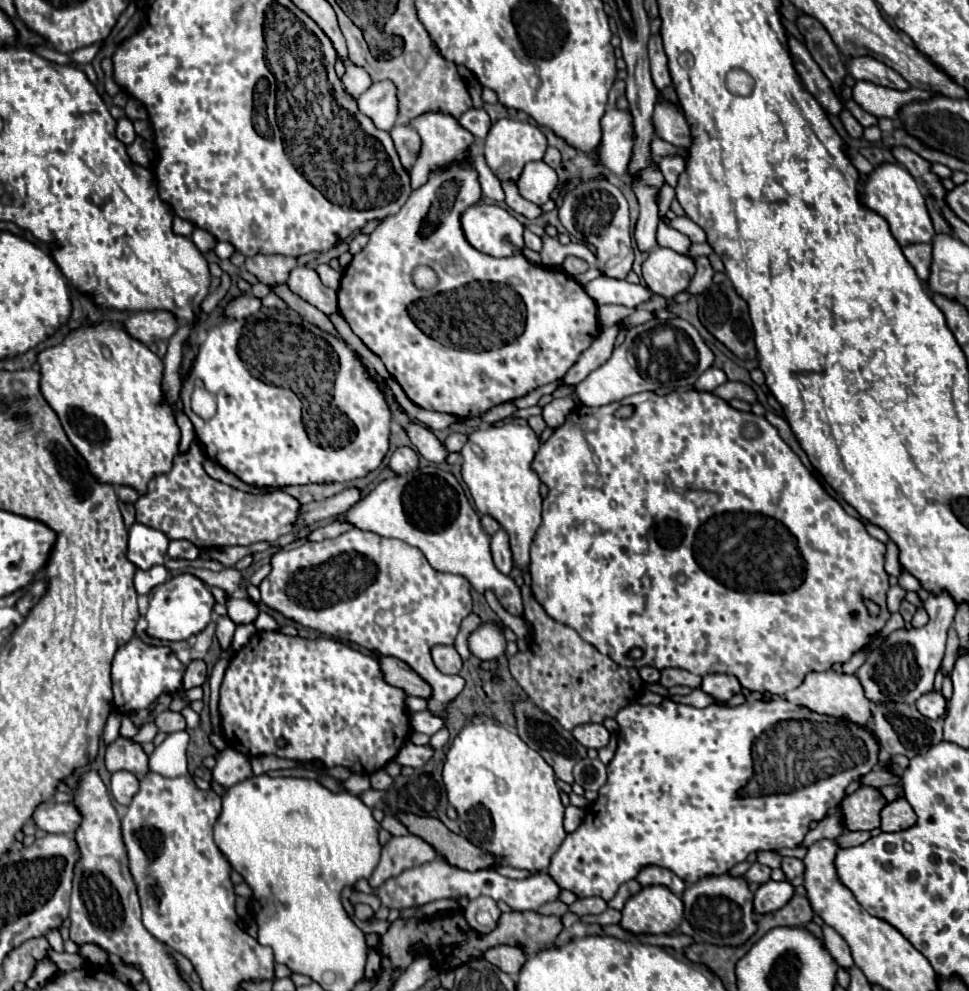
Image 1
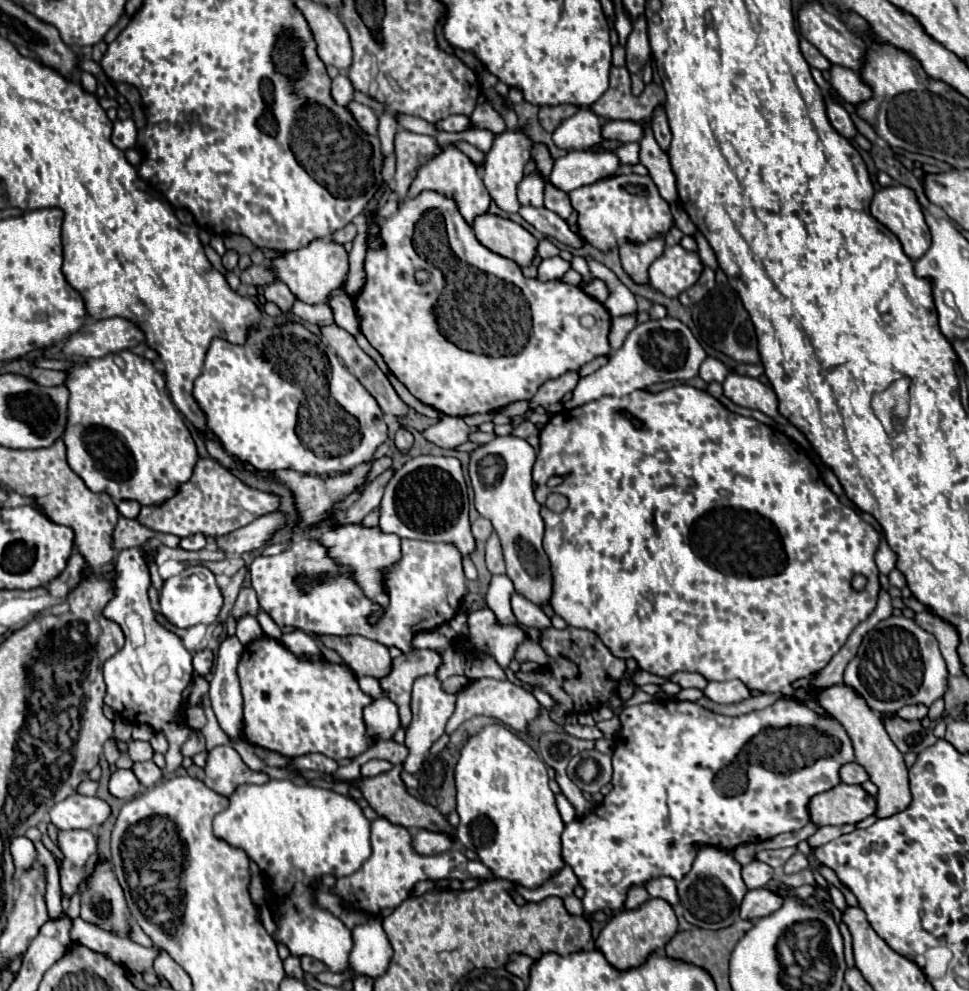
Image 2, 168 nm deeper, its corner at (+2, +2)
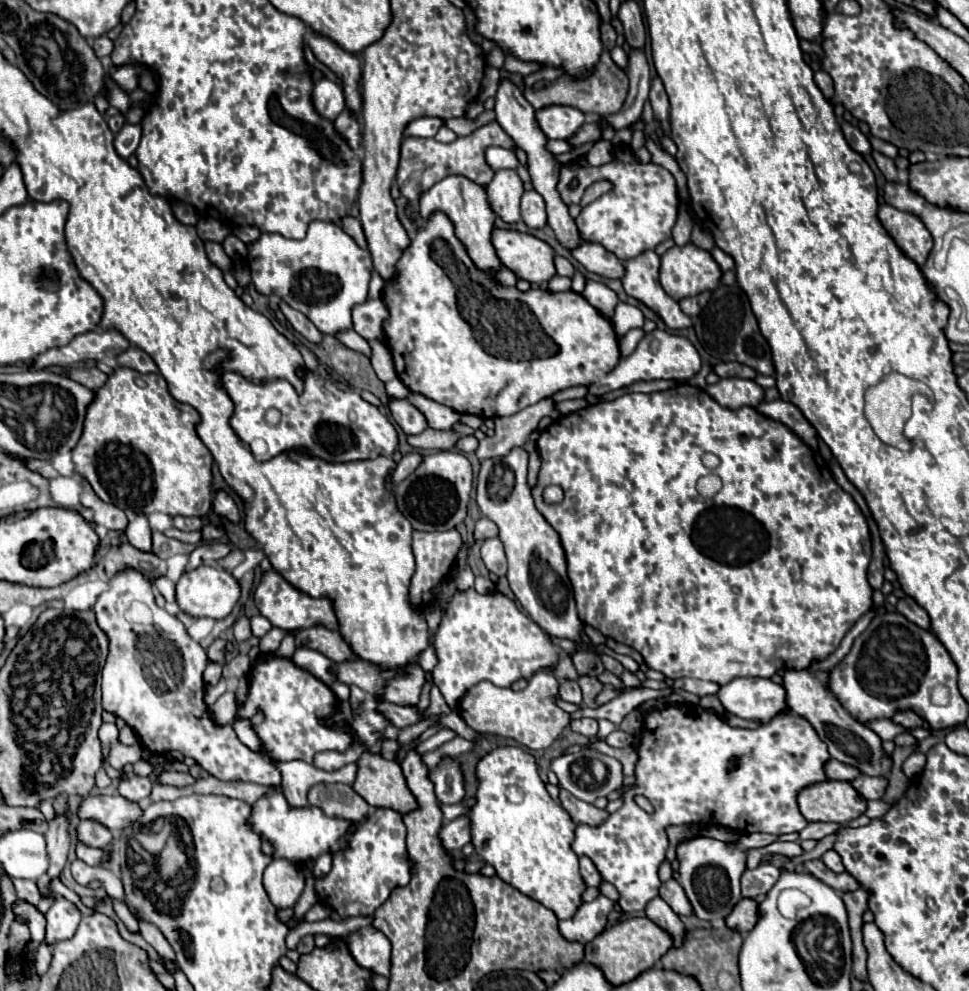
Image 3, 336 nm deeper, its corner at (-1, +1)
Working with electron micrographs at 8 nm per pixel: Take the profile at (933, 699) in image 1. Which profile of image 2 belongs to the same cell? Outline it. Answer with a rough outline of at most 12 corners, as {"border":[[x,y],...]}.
{"border":[[924,704],[904,706],[896,712],[904,720],[922,720],[928,714]]}

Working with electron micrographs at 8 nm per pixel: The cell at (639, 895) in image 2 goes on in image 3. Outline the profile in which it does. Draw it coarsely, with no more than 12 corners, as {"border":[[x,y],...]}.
{"border":[[661,897],[647,903],[645,915],[673,937],[685,937],[685,927]]}

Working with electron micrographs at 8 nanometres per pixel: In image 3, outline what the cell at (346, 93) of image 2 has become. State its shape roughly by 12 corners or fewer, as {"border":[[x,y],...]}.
{"border":[[319,79],[313,103],[323,117],[335,119],[345,109],[343,87]]}

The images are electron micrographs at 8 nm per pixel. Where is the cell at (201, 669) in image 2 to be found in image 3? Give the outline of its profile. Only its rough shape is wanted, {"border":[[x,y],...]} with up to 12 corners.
{"border":[[217,639],[207,649],[207,659],[221,663],[225,657],[225,641]]}

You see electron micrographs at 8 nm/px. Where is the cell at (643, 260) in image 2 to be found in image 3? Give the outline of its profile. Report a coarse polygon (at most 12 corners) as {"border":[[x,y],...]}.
{"border":[[659,255],[623,261],[627,295],[671,329],[691,325],[659,285]]}

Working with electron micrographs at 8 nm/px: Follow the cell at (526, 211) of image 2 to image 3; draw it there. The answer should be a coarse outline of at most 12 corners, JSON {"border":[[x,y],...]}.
{"border":[[581,239],[571,255],[591,273],[623,277],[623,263]]}

